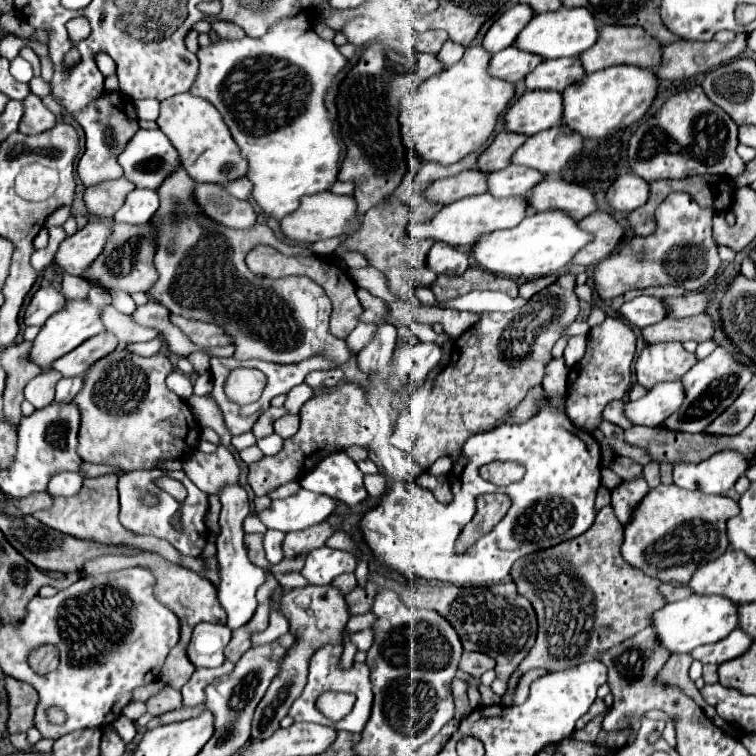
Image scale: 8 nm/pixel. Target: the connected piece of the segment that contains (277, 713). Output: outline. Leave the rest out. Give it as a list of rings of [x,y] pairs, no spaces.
[[[329,584],[327,586],[305,586],[305,588],[285,590],[280,599],[279,609],[289,621],[289,631],[296,636],[297,640],[295,640],[295,645],[287,650],[285,660],[279,668],[279,674],[273,678],[271,686],[267,688],[263,700],[259,702],[257,710],[255,710],[251,740],[265,740],[279,728],[279,722],[287,716],[291,704],[295,702],[297,696],[301,696],[301,692],[307,684],[309,658],[313,656],[313,652],[321,644],[333,642],[333,644],[343,646],[343,628],[349,620],[349,610],[347,610],[343,594]]]

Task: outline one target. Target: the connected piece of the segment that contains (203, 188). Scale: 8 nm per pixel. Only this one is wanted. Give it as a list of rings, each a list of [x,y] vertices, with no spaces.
[[[197,184],[195,200],[203,208],[203,212],[229,226],[229,228],[251,228],[255,224],[255,210],[247,200],[237,200],[227,194],[219,184]]]

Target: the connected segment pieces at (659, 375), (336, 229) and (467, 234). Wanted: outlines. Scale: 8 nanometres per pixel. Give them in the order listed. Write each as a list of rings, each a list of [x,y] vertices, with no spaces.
[[[681,342],[649,344],[635,362],[637,382],[651,390],[655,384],[681,380],[681,376],[697,362],[695,354],[687,352]]]
[[[319,192],[313,196],[303,196],[297,212],[285,216],[285,220],[281,220],[279,224],[281,224],[281,232],[285,234],[285,238],[293,242],[301,242],[301,244],[313,244],[317,240],[343,234],[347,228],[347,222],[353,218],[359,218],[353,196],[337,196],[333,192]]]
[[[479,194],[479,196],[469,196],[463,200],[457,200],[453,204],[443,206],[435,218],[423,222],[423,224],[409,224],[409,234],[415,240],[435,240],[435,242],[445,242],[451,246],[469,246],[481,236],[483,232],[493,232],[499,228],[513,228],[525,218],[527,202],[523,196],[515,198],[493,198],[491,194]]]

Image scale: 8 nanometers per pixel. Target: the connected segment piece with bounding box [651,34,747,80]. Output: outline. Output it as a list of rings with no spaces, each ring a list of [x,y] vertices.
[[[737,34],[737,38],[729,44],[721,44],[715,40],[711,42],[677,40],[673,44],[665,44],[661,46],[663,48],[661,64],[651,72],[661,80],[681,80],[709,72],[737,58],[745,50],[745,38],[747,34]]]

